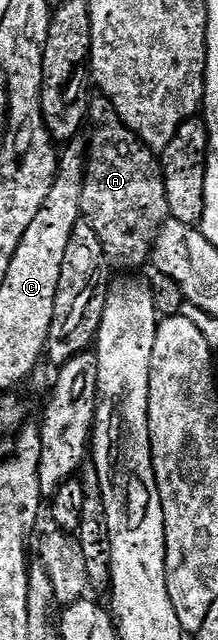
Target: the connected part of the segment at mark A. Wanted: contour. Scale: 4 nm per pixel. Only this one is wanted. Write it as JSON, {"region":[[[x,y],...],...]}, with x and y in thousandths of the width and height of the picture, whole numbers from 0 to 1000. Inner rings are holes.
{"region":[[[459,145],[404,163],[404,192],[422,198],[422,219],[394,223],[394,259],[385,264],[385,294],[376,295],[381,341],[417,348],[422,356],[477,384],[477,394],[500,406],[555,425],[606,427],[619,417],[674,413],[697,403],[697,392],[716,388],[716,372],[743,352],[771,344],[775,328],[766,314],[752,263],[720,238],[693,236],[624,209],[573,195],[541,170],[491,148]]]}

